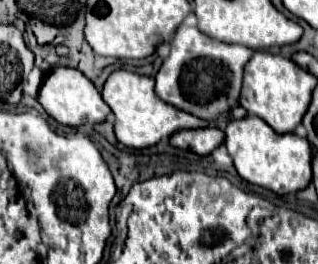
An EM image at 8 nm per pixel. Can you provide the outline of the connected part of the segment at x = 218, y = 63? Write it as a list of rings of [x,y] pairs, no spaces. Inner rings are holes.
[[[180,26],[170,42],[170,56],[162,62],[156,72],[156,94],[164,102],[186,110],[198,118],[214,120],[222,112],[238,106],[240,86],[242,86],[242,70],[252,50],[240,44],[226,44],[202,34],[194,26]]]

